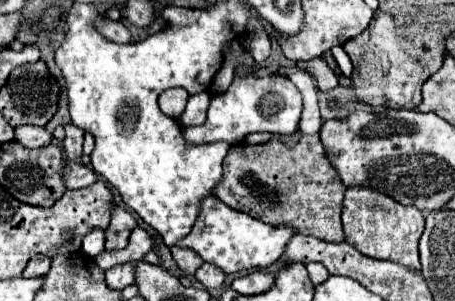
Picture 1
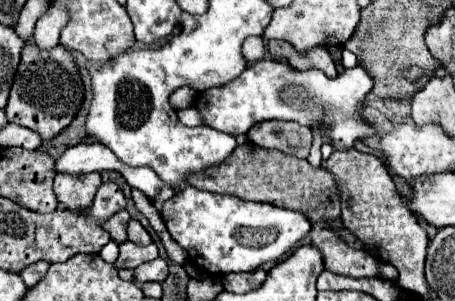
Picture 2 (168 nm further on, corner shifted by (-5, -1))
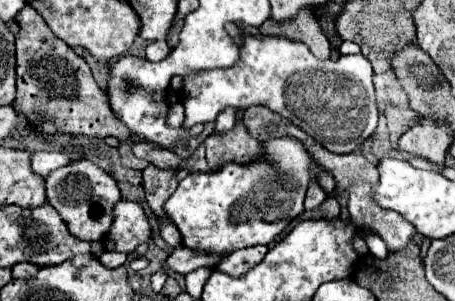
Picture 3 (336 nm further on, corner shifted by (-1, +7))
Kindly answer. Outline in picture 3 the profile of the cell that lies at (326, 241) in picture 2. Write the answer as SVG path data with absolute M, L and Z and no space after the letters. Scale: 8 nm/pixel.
M328 198L320 208L322 208L324 218L336 218L340 214L340 204L336 198Z

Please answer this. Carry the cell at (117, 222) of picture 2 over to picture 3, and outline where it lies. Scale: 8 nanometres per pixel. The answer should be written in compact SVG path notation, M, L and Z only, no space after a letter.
M84 158L54 170L46 178L46 200L52 208L56 208L56 212L60 212L72 236L76 236L78 240L94 242L102 240L108 232L112 222L112 208L120 200L120 190L112 176Z

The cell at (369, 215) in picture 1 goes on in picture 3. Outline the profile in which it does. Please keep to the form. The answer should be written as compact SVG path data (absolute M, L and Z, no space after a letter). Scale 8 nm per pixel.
M312 142L308 146L308 150L312 152L314 160L324 166L326 170L330 170L336 178L336 192L348 192L350 198L348 198L348 210L350 210L350 220L354 222L354 226L358 230L370 230L370 232L376 232L388 246L388 250L400 250L404 248L408 242L412 242L416 238L416 230L412 228L412 224L408 224L408 220L404 220L398 212L392 212L392 210L382 210L372 198L372 188L376 186L376 180L378 180L378 172L376 172L376 166L370 164L362 154L332 154L328 152L324 146Z

